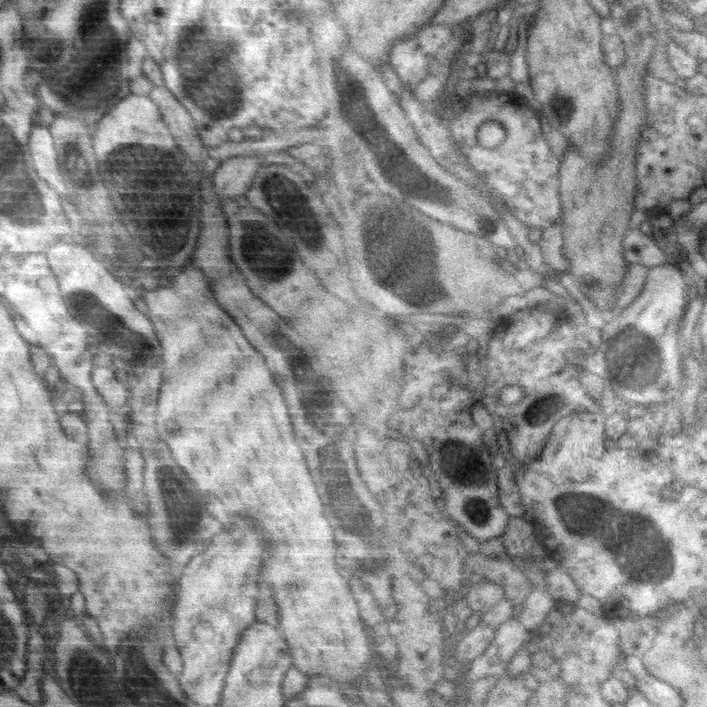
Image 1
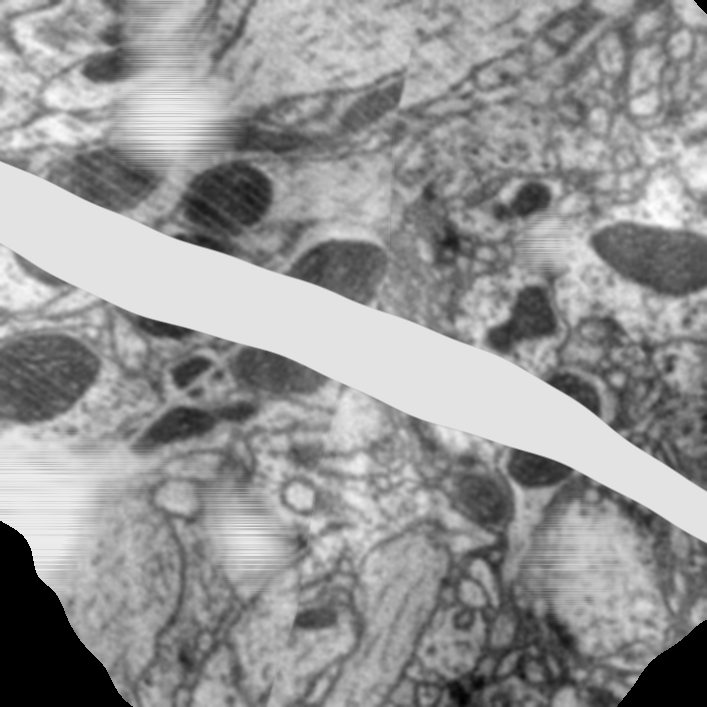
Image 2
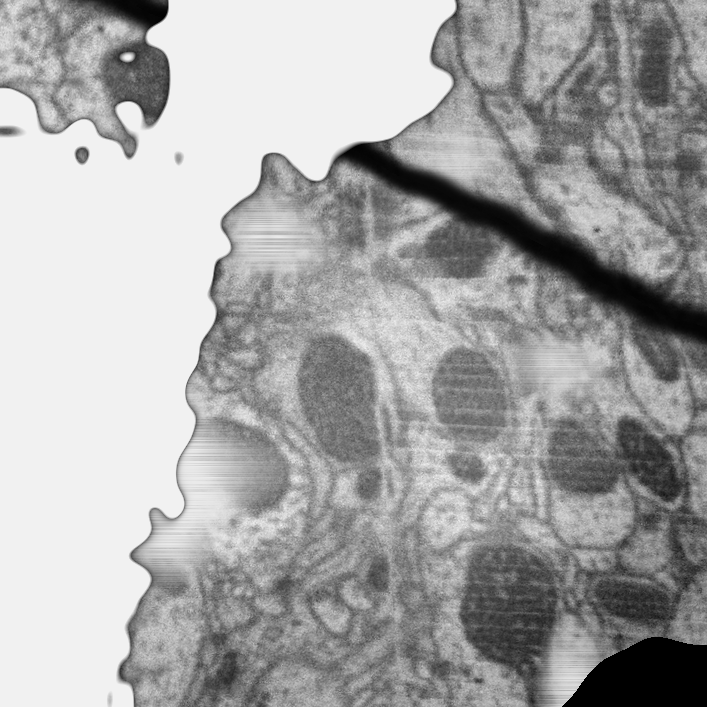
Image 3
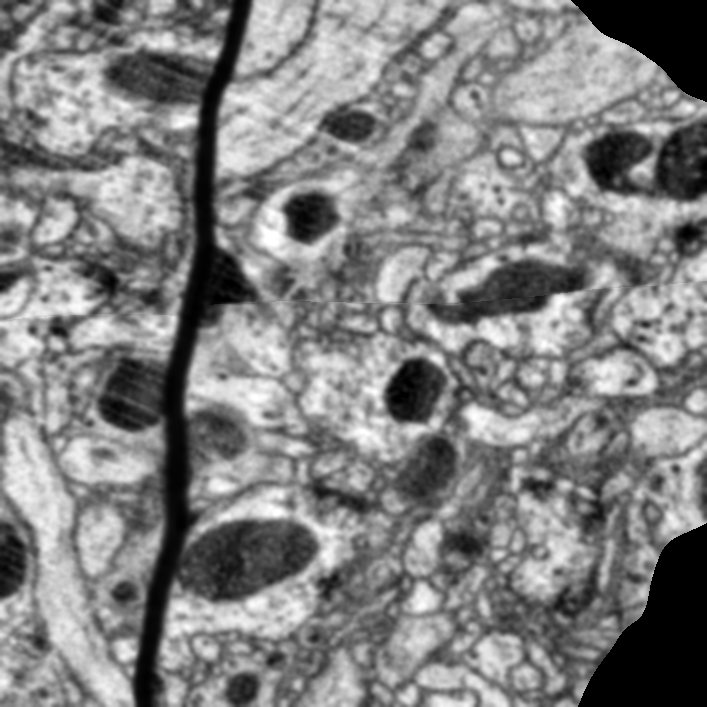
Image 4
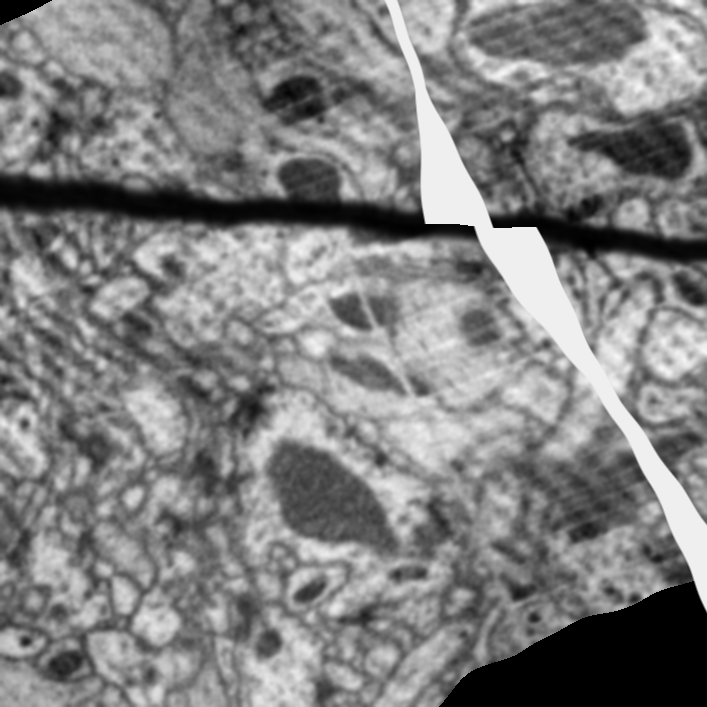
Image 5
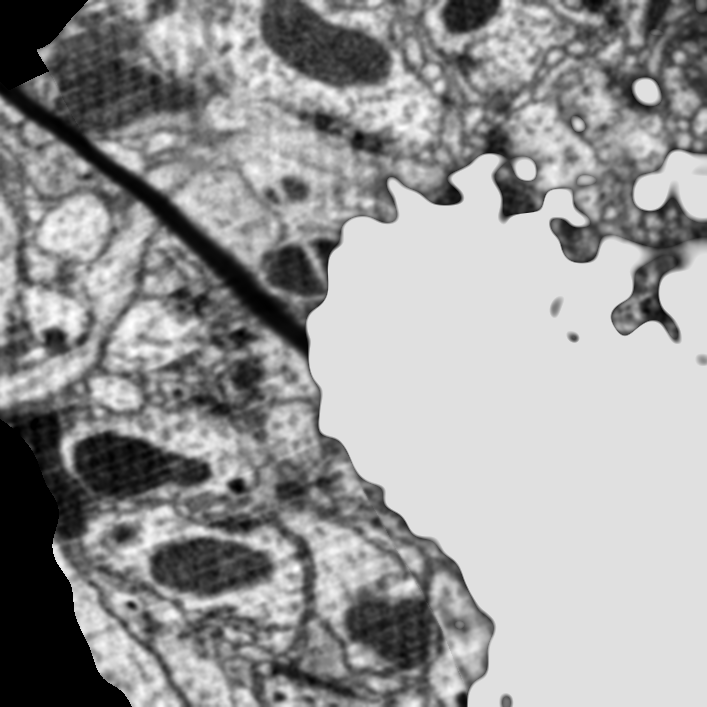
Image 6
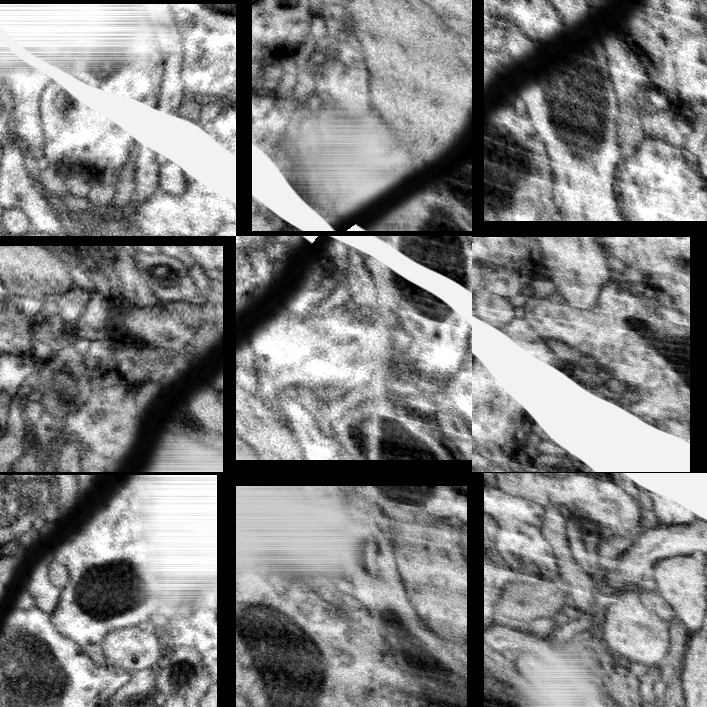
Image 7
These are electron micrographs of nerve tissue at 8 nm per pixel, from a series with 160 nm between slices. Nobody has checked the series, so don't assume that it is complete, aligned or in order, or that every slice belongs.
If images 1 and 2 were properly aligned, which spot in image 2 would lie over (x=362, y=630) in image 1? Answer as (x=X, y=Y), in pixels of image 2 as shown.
(x=525, y=34)

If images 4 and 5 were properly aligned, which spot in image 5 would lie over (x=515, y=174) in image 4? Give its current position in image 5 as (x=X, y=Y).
(x=118, y=130)

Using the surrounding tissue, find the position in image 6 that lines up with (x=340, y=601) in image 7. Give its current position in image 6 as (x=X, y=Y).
(x=280, y=114)

